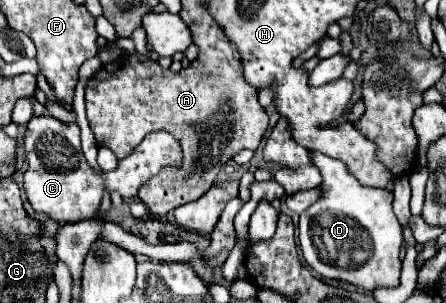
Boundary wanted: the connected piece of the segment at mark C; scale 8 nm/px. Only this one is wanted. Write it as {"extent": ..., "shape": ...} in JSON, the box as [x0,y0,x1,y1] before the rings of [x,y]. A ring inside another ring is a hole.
{"extent":[24,116,182,222],"shape":[[[34,116],[28,122],[24,136],[24,150],[28,160],[28,170],[24,172],[24,190],[32,208],[40,214],[50,216],[56,222],[76,222],[82,218],[92,218],[98,214],[104,194],[120,192],[124,200],[134,198],[138,188],[156,176],[164,166],[180,166],[182,150],[180,142],[172,138],[166,130],[148,134],[136,150],[118,162],[114,172],[96,174],[86,162],[80,146],[80,128],[76,124],[62,124],[50,116]]]}

